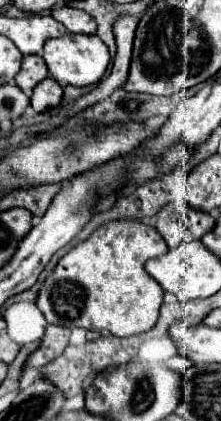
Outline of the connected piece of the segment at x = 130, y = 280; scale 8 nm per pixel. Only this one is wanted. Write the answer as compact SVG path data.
M111 221L93 231L81 245L73 247L45 279L37 305L47 323L63 327L83 327L89 331L109 331L129 337L149 331L163 303L161 285L145 271L145 261L165 255L169 247L155 227L139 221Z

